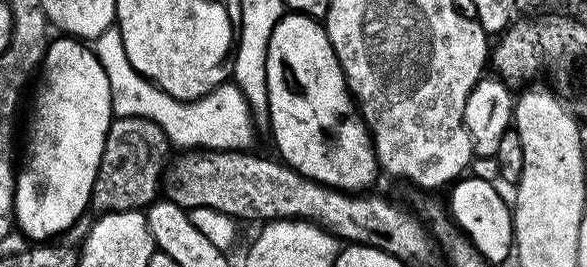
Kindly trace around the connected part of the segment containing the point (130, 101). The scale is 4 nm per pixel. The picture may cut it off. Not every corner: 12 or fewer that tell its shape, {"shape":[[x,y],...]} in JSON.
{"shape":[[118,27],[94,38],[115,117],[144,117],[179,151],[247,151],[245,95],[178,101],[129,63]]}

